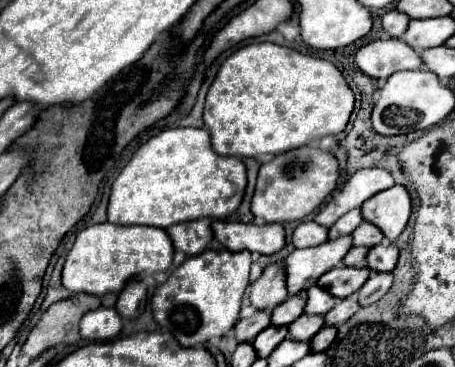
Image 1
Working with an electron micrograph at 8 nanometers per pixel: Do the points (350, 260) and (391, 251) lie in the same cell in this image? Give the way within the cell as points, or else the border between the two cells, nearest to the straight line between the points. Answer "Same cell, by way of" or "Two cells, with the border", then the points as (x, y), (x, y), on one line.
Two cells, with the border (367, 267), (366, 256), (368, 255), (369, 249)

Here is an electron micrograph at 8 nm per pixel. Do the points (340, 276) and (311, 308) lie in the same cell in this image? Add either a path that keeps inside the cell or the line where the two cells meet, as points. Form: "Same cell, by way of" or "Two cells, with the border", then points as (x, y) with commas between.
Two cells, with the border (316, 284), (328, 290), (328, 292), (332, 294), (332, 296), (335, 296), (338, 299)

